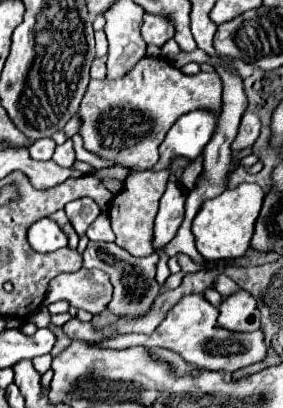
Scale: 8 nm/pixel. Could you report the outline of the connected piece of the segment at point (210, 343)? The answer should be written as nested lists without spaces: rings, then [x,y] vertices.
[[[189,294],[183,296],[171,312],[165,316],[165,320],[157,326],[153,334],[121,334],[113,336],[109,340],[103,340],[103,348],[129,348],[129,346],[145,346],[145,348],[167,348],[183,356],[189,364],[193,364],[197,370],[219,370],[219,372],[237,372],[239,368],[263,362],[267,356],[267,346],[263,340],[263,332],[229,332],[223,330],[217,324],[219,310],[209,304],[201,294]]]

